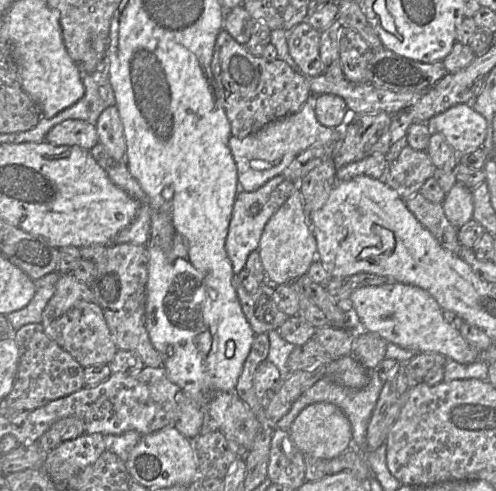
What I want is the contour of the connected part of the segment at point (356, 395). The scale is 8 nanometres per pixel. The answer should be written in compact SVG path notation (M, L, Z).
M368 370L370 381L369 384L362 389L352 389L335 383L329 377L323 377L313 386L306 390L291 406L290 410L284 415L274 426L284 431L289 431L291 424L299 415L299 413L314 403L327 402L340 408L349 419L352 427L352 447L363 447L365 449L365 439L368 424L372 413L377 404L381 389L384 382L380 379L376 370Z

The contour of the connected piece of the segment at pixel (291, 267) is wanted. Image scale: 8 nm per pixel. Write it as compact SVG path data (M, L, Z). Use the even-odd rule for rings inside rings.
M298 183L286 202L277 209L266 224L260 238L258 252L267 282L272 285L288 284L306 275L317 257L317 243L303 207Z

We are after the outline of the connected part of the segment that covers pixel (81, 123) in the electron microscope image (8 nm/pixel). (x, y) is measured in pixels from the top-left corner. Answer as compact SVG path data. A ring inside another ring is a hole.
M68 119L52 127L45 141L57 146L79 146L89 151L99 139L96 125L84 120Z

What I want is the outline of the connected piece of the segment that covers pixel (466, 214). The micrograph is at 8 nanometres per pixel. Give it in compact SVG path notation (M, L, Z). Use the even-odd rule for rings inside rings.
M456 182L442 202L447 219L457 229L473 219L472 190L464 184Z

